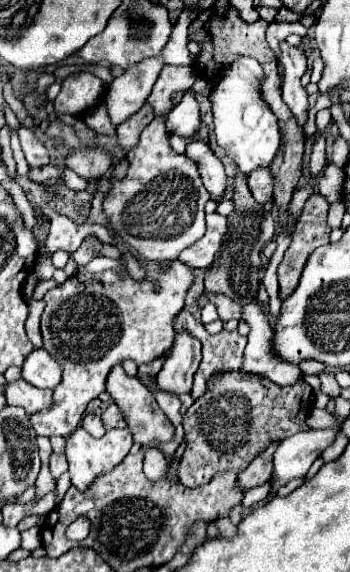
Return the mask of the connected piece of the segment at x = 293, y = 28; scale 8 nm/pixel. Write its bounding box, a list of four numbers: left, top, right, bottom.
[267,21,307,57]

